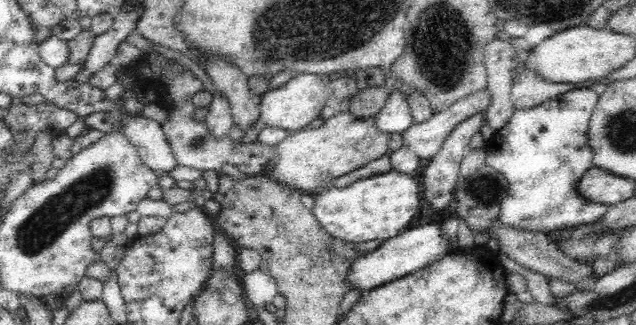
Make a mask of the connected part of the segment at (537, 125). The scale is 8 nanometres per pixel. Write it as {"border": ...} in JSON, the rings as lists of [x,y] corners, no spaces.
{"border":[[[573,89],[539,106],[515,109],[509,122],[486,141],[484,164],[493,167],[509,183],[500,204],[499,222],[545,233],[555,228],[597,222],[607,212],[607,205],[585,200],[576,186],[582,174],[593,167],[593,149],[587,130],[597,98],[595,90]]]}

